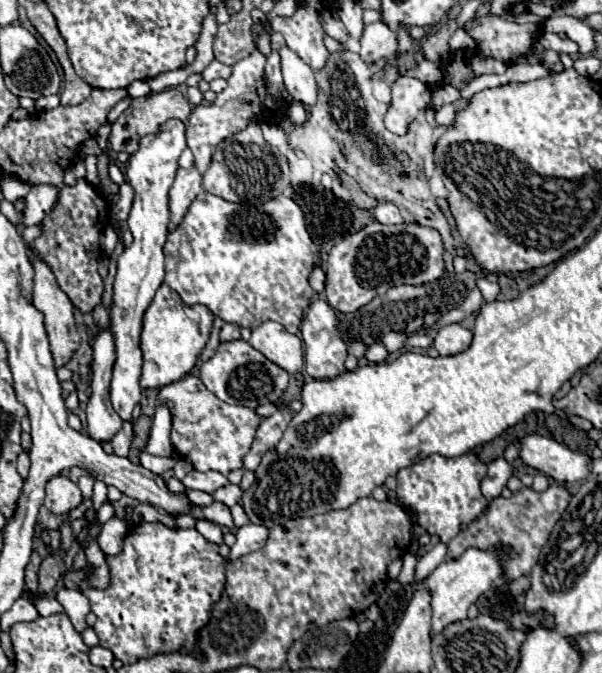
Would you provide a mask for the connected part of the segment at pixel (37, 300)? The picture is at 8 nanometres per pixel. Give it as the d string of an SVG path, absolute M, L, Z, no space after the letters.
M38 257L32 259L32 265L34 265L34 271L36 271L36 277L34 277L34 307L44 313L44 327L46 327L46 333L48 333L48 339L50 339L52 359L54 359L56 369L60 369L72 359L72 353L80 347L80 335L76 331L76 323L74 323L74 315L72 315L74 307L72 307L70 299L66 297L66 293L58 287L56 277L50 271L50 267Z

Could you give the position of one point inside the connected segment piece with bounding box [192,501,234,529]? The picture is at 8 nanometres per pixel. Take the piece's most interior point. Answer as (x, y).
(218, 512)

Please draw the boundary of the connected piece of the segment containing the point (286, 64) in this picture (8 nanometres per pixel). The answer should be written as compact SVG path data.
M288 47L280 51L282 57L282 77L286 89L302 103L312 105L318 99L318 85L314 71Z

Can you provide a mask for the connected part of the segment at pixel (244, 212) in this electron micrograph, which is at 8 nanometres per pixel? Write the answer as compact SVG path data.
M200 193L188 207L180 225L168 235L164 245L168 287L180 295L186 305L202 303L226 323L256 329L264 321L276 321L290 333L300 335L300 323L312 297L310 275L318 261L318 247L312 243L302 209L290 197L276 197L258 207L242 207L222 197Z

